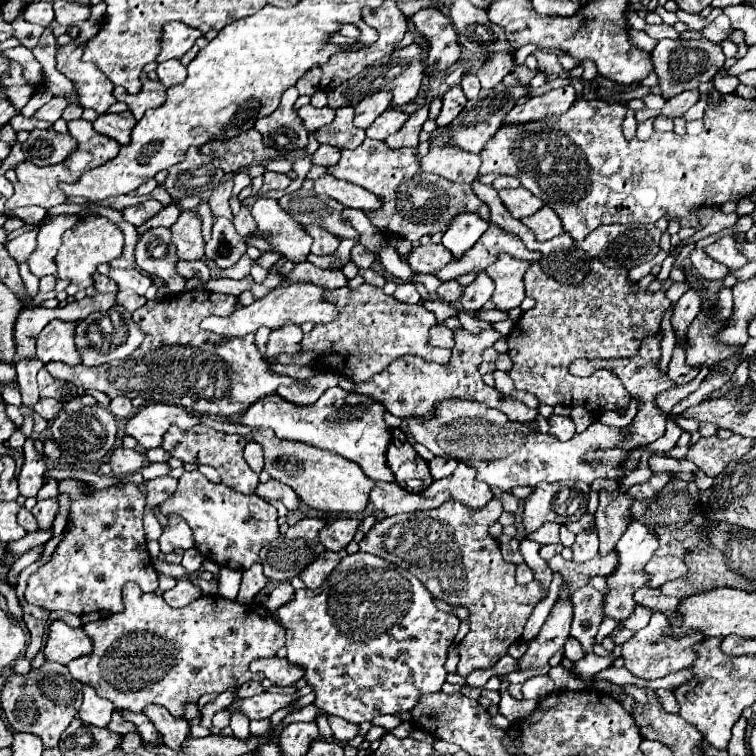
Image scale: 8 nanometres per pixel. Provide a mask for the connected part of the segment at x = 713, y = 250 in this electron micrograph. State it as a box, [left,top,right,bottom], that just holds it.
[704,235,748,271]

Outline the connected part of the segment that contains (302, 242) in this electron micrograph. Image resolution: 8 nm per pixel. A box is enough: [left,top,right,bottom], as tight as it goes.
[252,197,312,263]

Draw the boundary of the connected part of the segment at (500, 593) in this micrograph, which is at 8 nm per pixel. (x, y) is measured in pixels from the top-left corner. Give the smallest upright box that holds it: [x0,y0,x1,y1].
[358,499,544,677]

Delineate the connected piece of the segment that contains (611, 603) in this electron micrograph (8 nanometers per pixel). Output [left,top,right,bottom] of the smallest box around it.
[602,521,658,617]

